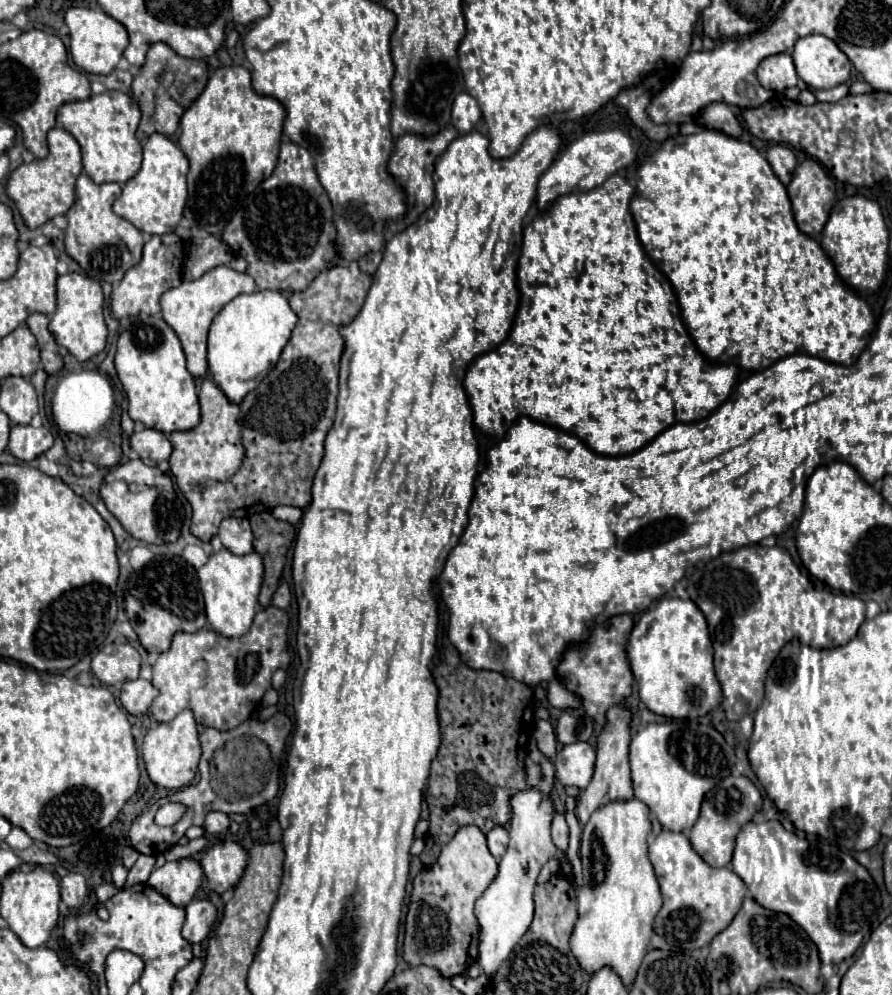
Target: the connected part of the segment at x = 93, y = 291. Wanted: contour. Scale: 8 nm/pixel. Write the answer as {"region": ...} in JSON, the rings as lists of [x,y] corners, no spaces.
{"region":[[[68,273],[58,277],[56,283],[56,313],[52,315],[52,321],[48,329],[52,331],[58,345],[64,345],[78,361],[88,361],[92,355],[98,355],[106,347],[108,329],[104,323],[104,295],[102,287],[96,279],[90,279],[82,273]]]}

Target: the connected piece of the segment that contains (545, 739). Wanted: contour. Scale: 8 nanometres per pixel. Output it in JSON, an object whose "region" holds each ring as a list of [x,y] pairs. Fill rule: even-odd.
{"region":[[[538,719],[534,725],[534,739],[542,751],[544,757],[548,757],[550,761],[554,761],[556,757],[556,735],[554,735],[554,727],[548,721]]]}

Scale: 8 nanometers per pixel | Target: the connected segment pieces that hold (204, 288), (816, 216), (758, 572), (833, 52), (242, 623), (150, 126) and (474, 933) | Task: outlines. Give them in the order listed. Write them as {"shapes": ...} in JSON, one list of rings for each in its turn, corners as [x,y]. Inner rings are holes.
{"shapes":[[[[220,265],[214,267],[212,271],[204,273],[200,279],[196,281],[184,281],[180,287],[168,289],[162,299],[162,315],[164,321],[176,331],[180,343],[184,343],[184,355],[188,361],[188,371],[194,377],[204,377],[208,373],[208,359],[206,359],[206,339],[208,339],[208,329],[212,319],[220,313],[220,309],[232,301],[234,297],[242,295],[242,293],[254,293],[256,291],[256,283],[250,275],[246,273],[238,273],[228,265]]],[[[814,159],[802,161],[788,185],[792,213],[802,233],[818,237],[836,199],[834,181]]],[[[762,545],[744,546],[738,551],[722,553],[712,561],[700,561],[686,571],[686,591],[690,599],[704,611],[714,649],[714,669],[724,693],[724,709],[730,713],[736,701],[760,703],[764,697],[766,673],[790,639],[800,639],[814,649],[840,647],[856,637],[858,627],[866,619],[866,603],[858,597],[848,597],[812,585],[808,576],[792,561],[786,550]]],[[[806,35],[798,39],[792,59],[798,77],[810,89],[830,89],[850,79],[850,59],[824,35]]],[[[220,549],[218,553],[210,555],[206,565],[196,570],[210,627],[224,637],[240,637],[248,633],[248,627],[252,625],[254,613],[258,609],[258,593],[264,575],[262,555],[256,555],[256,551],[248,555],[234,555],[228,549]]],[[[154,43],[148,49],[146,63],[142,65],[142,71],[138,77],[134,77],[132,91],[138,97],[138,105],[142,109],[142,121],[136,131],[136,137],[144,141],[144,135],[162,133],[162,135],[174,135],[180,123],[182,113],[192,105],[192,101],[202,93],[204,85],[208,81],[206,63],[198,59],[184,59],[172,51],[166,43]]],[[[460,827],[452,841],[442,849],[430,869],[414,879],[414,891],[406,915],[404,961],[410,967],[436,967],[440,975],[452,979],[468,969],[478,957],[478,921],[474,915],[476,899],[486,891],[498,873],[498,861],[486,847],[486,837],[478,827]]]]}

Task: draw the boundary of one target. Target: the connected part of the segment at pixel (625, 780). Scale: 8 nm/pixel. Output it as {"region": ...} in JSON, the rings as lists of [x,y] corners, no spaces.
{"region":[[[612,707],[608,711],[608,725],[598,737],[598,759],[596,769],[590,785],[584,789],[584,793],[578,795],[576,813],[580,821],[588,821],[590,815],[600,809],[604,803],[614,801],[628,801],[634,797],[632,793],[632,781],[630,781],[630,765],[628,765],[628,745],[630,745],[630,711],[626,707]]]}

